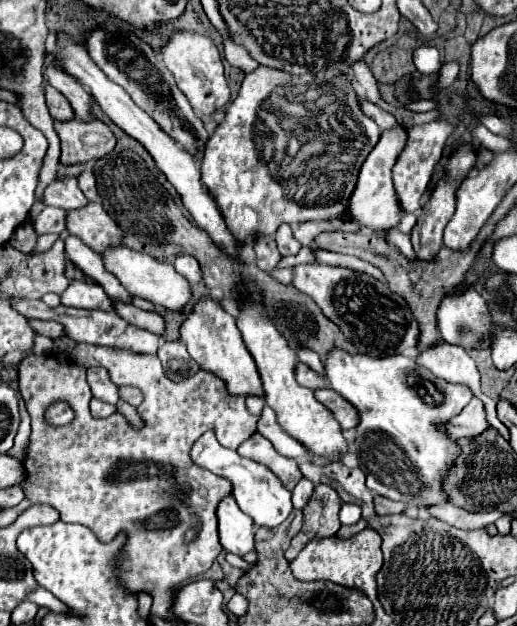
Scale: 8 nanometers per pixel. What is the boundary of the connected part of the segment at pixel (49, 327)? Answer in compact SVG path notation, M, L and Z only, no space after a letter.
M33 319L31 321L31 327L35 329L35 333L41 333L41 335L47 335L51 339L59 339L59 337L65 337L65 327L57 321L37 321Z

